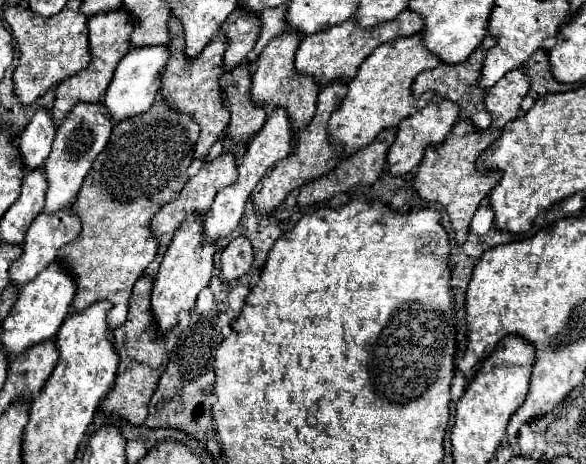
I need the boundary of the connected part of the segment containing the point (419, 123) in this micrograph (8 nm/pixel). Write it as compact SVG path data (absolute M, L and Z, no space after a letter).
M432 96L428 106L424 106L420 112L412 114L410 118L404 118L398 126L396 140L394 140L394 144L390 146L390 152L388 152L390 172L396 174L396 176L404 176L404 174L412 172L422 162L424 150L432 144L440 144L448 136L448 132L452 130L458 114L460 114L460 106L456 102L450 102L446 98L440 98L440 96Z

